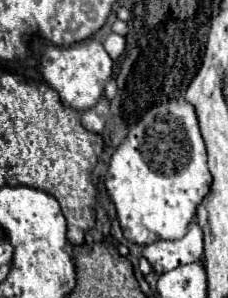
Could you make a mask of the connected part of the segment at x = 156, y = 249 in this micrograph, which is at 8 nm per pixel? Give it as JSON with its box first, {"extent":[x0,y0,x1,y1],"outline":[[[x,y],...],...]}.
{"extent":[143,220,203,274],"outline":[[[193,220],[181,240],[159,240],[143,246],[143,256],[151,262],[155,274],[165,274],[181,264],[203,260],[203,232]]]}

